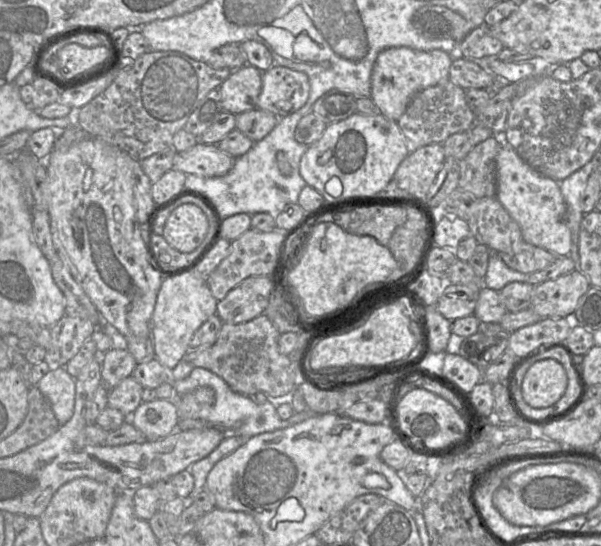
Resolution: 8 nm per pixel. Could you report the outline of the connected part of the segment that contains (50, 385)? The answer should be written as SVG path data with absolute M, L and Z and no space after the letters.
M57 367L44 375L37 387L50 403L59 425L67 423L74 413L75 379L65 367Z

